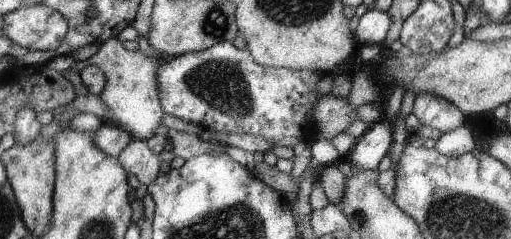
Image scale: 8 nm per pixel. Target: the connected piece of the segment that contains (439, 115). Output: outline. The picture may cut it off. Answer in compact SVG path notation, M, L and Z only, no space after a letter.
M432 92L416 95L412 113L421 124L434 127L444 134L458 129L466 121L466 114L460 106Z

